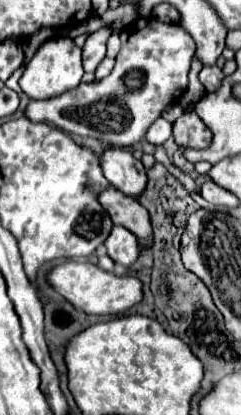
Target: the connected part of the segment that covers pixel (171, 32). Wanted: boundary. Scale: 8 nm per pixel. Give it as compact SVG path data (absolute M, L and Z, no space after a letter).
M140 17L120 31L122 49L112 73L100 81L80 83L76 89L46 101L30 101L26 117L32 123L48 123L66 133L90 135L104 143L132 147L140 143L146 129L162 111L182 97L188 85L188 71L196 53L196 43L180 25L160 23L152 17Z

